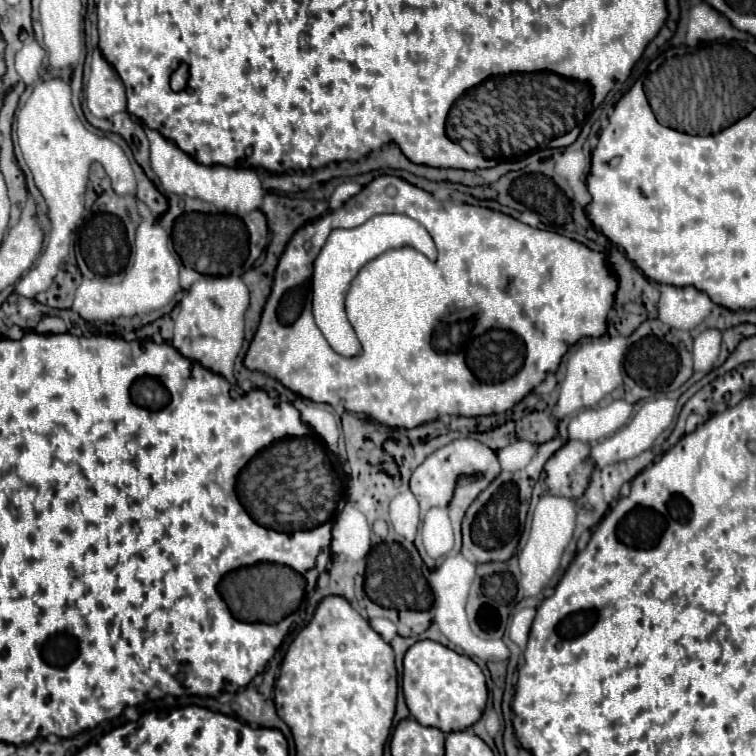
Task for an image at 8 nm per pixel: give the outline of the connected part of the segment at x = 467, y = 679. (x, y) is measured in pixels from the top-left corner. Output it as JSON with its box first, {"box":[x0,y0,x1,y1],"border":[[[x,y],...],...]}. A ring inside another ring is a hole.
{"box":[403,642,487,734],"border":[[[415,642],[403,662],[403,694],[411,716],[423,726],[435,726],[449,734],[451,730],[471,728],[487,706],[487,684],[483,670],[463,654],[433,642]]]}

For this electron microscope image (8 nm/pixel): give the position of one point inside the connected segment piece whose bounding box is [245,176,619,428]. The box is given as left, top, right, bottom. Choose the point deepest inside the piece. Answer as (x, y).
(416, 319)

